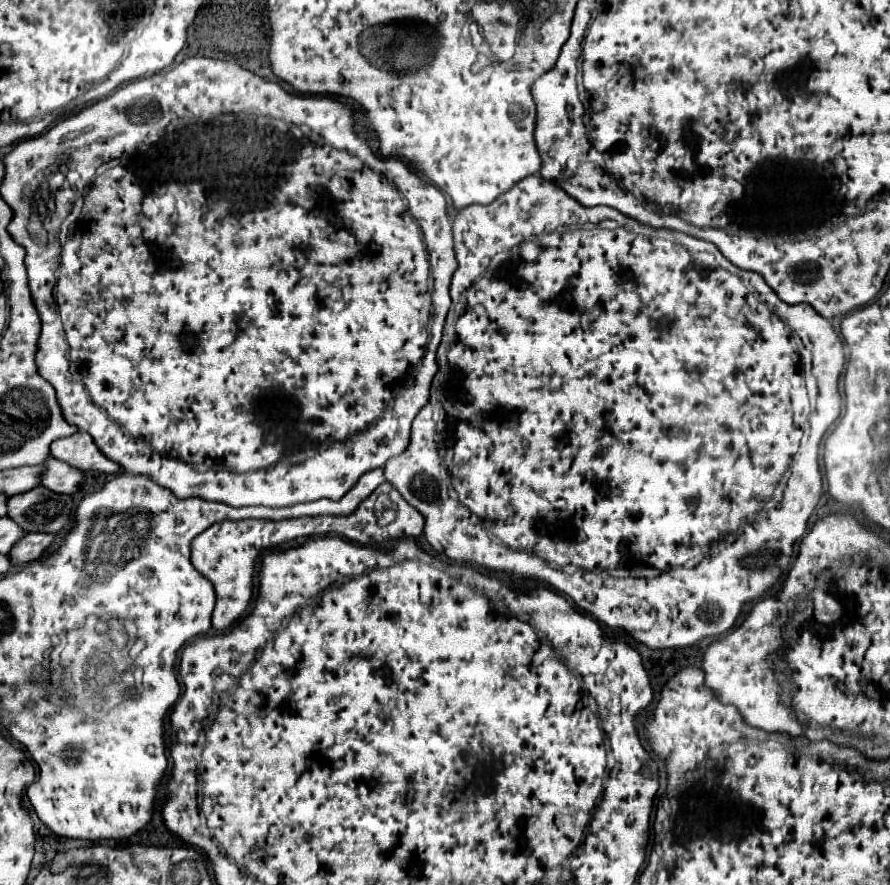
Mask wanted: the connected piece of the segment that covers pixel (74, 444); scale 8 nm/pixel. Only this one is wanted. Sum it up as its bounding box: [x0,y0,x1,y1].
[50,431,122,475]

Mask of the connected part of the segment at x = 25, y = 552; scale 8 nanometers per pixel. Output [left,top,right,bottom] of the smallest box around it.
[10,533,54,565]

